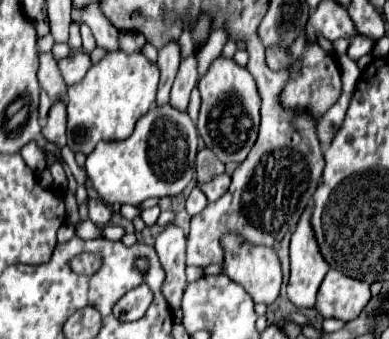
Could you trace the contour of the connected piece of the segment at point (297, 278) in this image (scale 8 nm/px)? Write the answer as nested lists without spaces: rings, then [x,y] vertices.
[[[307,209],[291,235],[291,275],[287,295],[297,307],[313,307],[317,289],[329,271],[321,257],[315,231],[311,227],[311,209]]]

